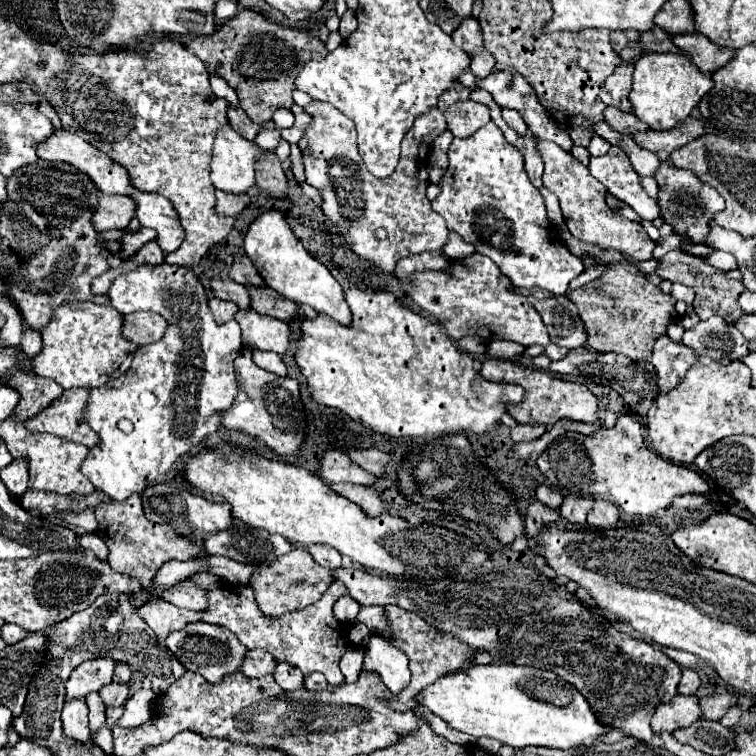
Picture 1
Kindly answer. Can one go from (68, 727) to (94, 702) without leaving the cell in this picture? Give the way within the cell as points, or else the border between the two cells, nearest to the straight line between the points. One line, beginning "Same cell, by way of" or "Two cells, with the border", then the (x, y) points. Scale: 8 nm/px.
Two cells, with the border (85, 699), (85, 702), (88, 706), (88, 723), (90, 728), (90, 735), (92, 737)

